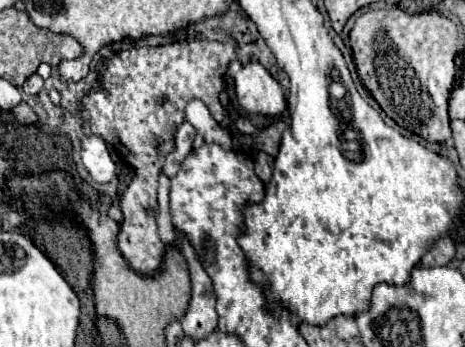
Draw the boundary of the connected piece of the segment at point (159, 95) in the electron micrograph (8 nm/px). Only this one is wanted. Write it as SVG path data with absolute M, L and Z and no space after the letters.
M175 41L159 47L139 47L139 49L127 49L117 53L105 75L103 75L103 89L97 93L89 93L83 99L83 111L81 117L87 121L89 129L109 141L111 145L119 145L117 149L125 161L135 169L135 177L127 191L121 197L121 211L123 211L123 223L119 233L119 249L127 263L137 271L145 275L153 275L161 269L165 245L159 239L157 233L157 179L161 173L161 167L165 163L165 157L175 147L175 131L185 119L185 105L191 99L201 99L213 119L221 123L223 119L223 107L219 103L219 93L223 89L223 75L227 73L229 63L235 59L235 47L231 43L219 43L219 41Z

